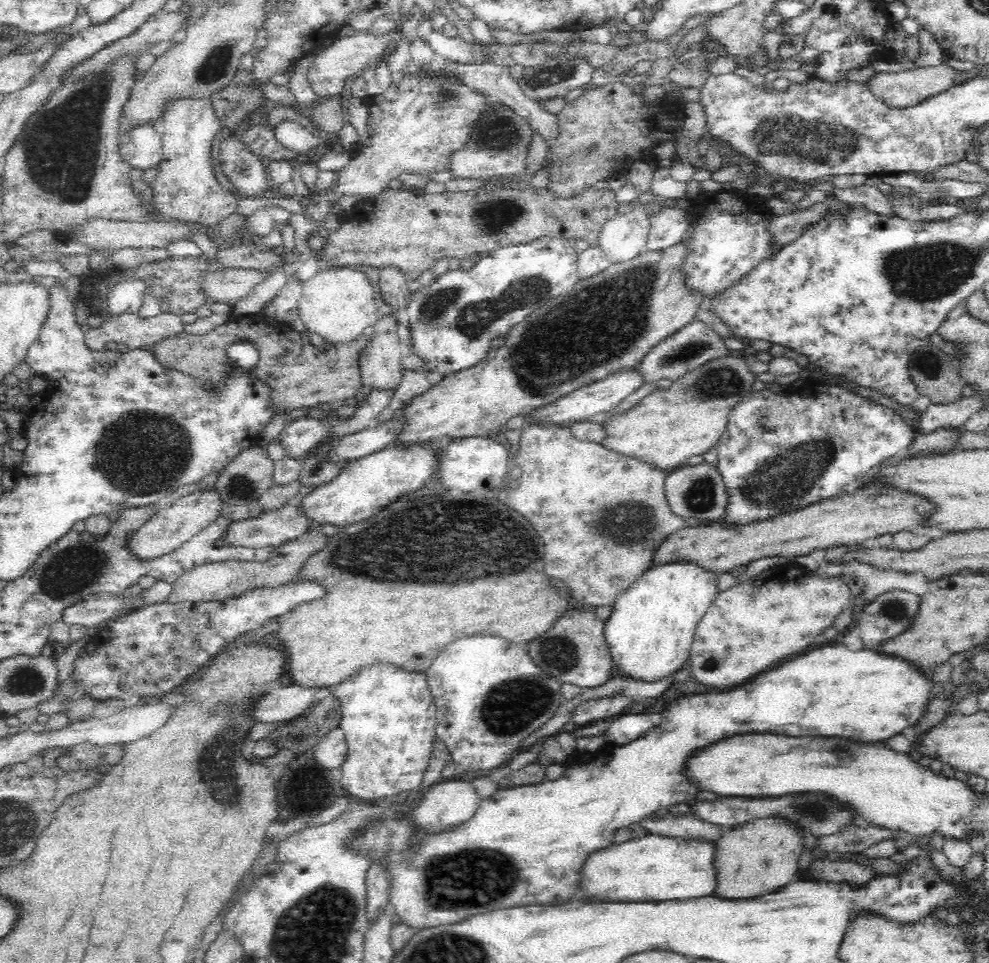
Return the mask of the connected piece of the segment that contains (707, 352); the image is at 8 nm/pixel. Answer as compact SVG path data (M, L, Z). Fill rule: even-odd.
M696 319L649 350L638 367L645 374L646 383L654 381L663 384L684 376L686 372L701 367L704 363L730 354L732 350L728 349L724 339L706 323Z

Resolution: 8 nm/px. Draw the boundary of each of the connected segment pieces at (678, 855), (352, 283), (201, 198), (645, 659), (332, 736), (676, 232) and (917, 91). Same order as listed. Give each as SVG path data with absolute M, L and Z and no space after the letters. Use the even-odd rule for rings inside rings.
M648 834L630 839L586 860L581 894L592 894L610 902L662 902L710 896L718 886L715 867L717 843L712 838L682 838Z
M334 266L320 270L301 282L297 309L309 334L318 333L330 342L350 342L377 323L380 316L376 308L376 294L377 288L360 268Z
M176 96L161 107L158 127L163 141L163 160L153 182L153 200L162 218L178 219L192 225L201 223L211 229L236 210L238 198L222 188L213 174L211 145L221 130L214 104L208 98Z
M693 560L664 562L642 572L629 588L623 590L616 604L612 606L612 616L605 622L605 637L610 646L614 665L623 674L642 680L656 680L682 669L689 660L697 625L720 591L718 584L718 572L704 568Z
M341 724L322 736L315 745L314 756L322 768L340 768L347 757L348 747Z
M664 207L649 216L650 228L644 252L662 252L682 244L688 226L687 211L679 207Z
M946 63L938 66L902 69L895 73L877 73L868 82L870 90L891 108L912 108L936 96L954 84L957 70Z

